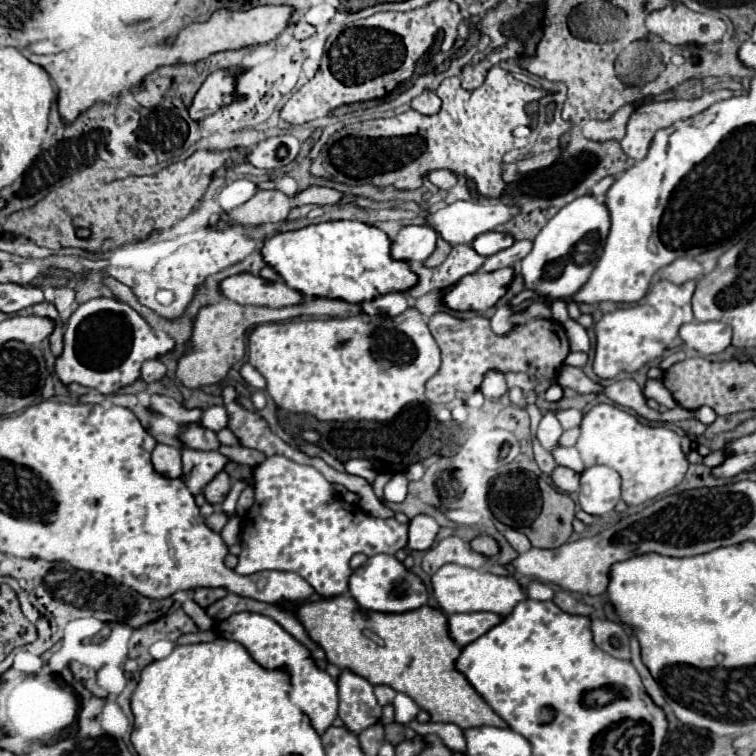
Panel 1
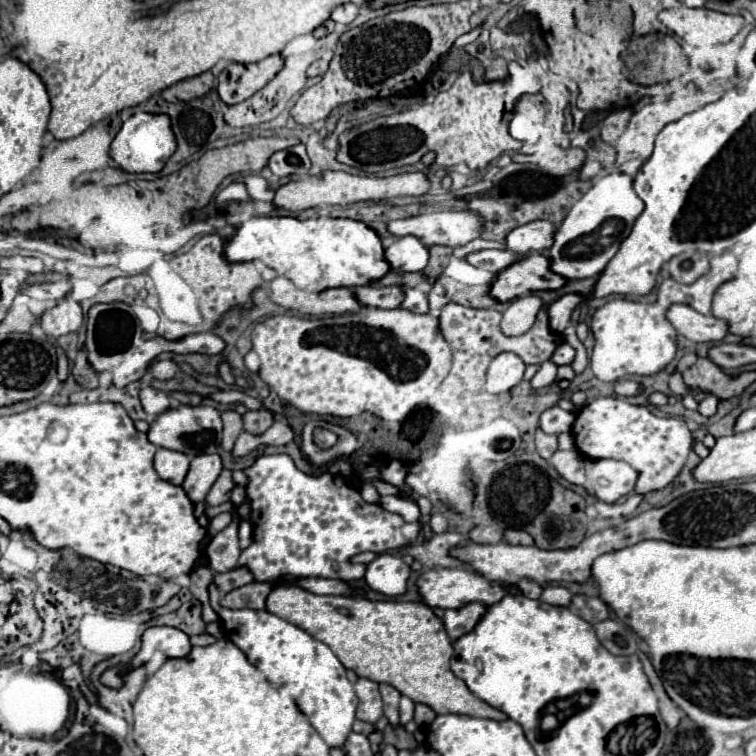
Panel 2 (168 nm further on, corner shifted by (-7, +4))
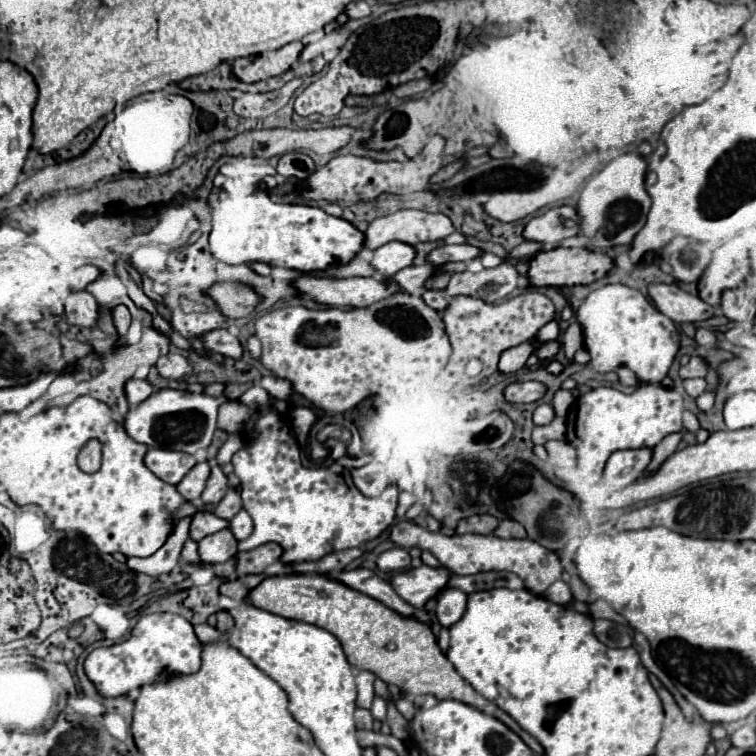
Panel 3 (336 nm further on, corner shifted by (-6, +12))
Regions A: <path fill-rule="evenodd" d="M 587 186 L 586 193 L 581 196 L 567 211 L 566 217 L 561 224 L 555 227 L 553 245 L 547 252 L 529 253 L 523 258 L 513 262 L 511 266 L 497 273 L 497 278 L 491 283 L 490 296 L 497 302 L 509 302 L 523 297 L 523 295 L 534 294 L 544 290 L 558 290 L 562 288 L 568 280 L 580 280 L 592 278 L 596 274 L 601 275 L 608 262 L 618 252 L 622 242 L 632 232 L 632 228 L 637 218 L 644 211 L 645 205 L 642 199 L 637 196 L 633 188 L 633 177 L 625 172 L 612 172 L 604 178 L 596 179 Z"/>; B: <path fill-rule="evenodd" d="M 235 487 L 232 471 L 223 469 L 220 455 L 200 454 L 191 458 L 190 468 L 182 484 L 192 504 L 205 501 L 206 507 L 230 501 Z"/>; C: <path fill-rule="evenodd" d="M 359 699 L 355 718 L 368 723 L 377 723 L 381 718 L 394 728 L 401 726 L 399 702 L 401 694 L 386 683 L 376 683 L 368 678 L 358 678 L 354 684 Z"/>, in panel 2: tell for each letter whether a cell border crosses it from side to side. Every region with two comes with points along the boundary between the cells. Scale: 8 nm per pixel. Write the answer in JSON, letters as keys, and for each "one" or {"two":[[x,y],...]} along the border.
{"A":{"two":[[546,252],[549,266],[557,274],[569,279]]},"B":{"two":[[223,469],[209,488],[205,500]]},"C":{"two":[[379,683],[378,691],[382,702],[383,717]]}}

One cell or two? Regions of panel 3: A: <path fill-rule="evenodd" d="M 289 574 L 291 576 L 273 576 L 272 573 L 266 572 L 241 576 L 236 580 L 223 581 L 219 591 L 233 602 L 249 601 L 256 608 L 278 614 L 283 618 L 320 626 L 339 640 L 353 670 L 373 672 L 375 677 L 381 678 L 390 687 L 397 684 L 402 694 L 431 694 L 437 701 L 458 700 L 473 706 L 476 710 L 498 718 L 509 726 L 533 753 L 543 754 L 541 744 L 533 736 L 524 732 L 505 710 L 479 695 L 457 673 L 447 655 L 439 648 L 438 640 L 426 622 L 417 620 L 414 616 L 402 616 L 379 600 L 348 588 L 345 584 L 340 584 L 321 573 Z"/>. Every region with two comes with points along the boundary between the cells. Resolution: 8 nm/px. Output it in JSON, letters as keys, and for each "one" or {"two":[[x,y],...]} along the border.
{"A":{"two":[[269,574],[249,594],[248,600]]}}

